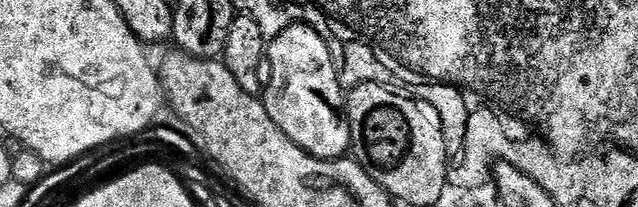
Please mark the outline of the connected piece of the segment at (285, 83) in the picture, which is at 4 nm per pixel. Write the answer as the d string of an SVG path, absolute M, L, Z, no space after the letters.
M292 24L282 34L271 37L266 48L266 64L272 67L272 77L267 77L262 99L270 118L294 143L320 160L338 160L349 155L352 146L352 135L348 129L346 111L346 88L340 82L340 74L332 60L326 42L313 28L305 24Z

